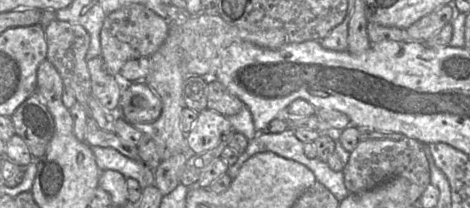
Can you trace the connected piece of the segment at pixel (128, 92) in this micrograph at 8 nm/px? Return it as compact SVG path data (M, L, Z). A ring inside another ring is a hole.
M147 82L125 83L117 111L128 123L154 121L161 115L162 101Z

